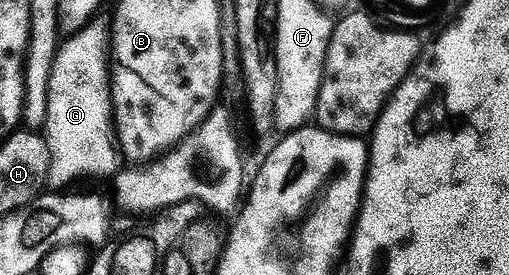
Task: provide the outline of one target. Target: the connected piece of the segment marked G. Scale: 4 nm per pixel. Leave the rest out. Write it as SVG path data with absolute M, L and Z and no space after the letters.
M96 18L83 31L70 36L60 46L49 77L47 122L45 138L49 153L55 152L55 141L73 143L75 159L83 159L85 171L79 173L80 181L114 177L121 171L121 155L117 150L117 136L113 130L113 115L105 102L105 91L99 88L99 67L109 63L109 23Z

